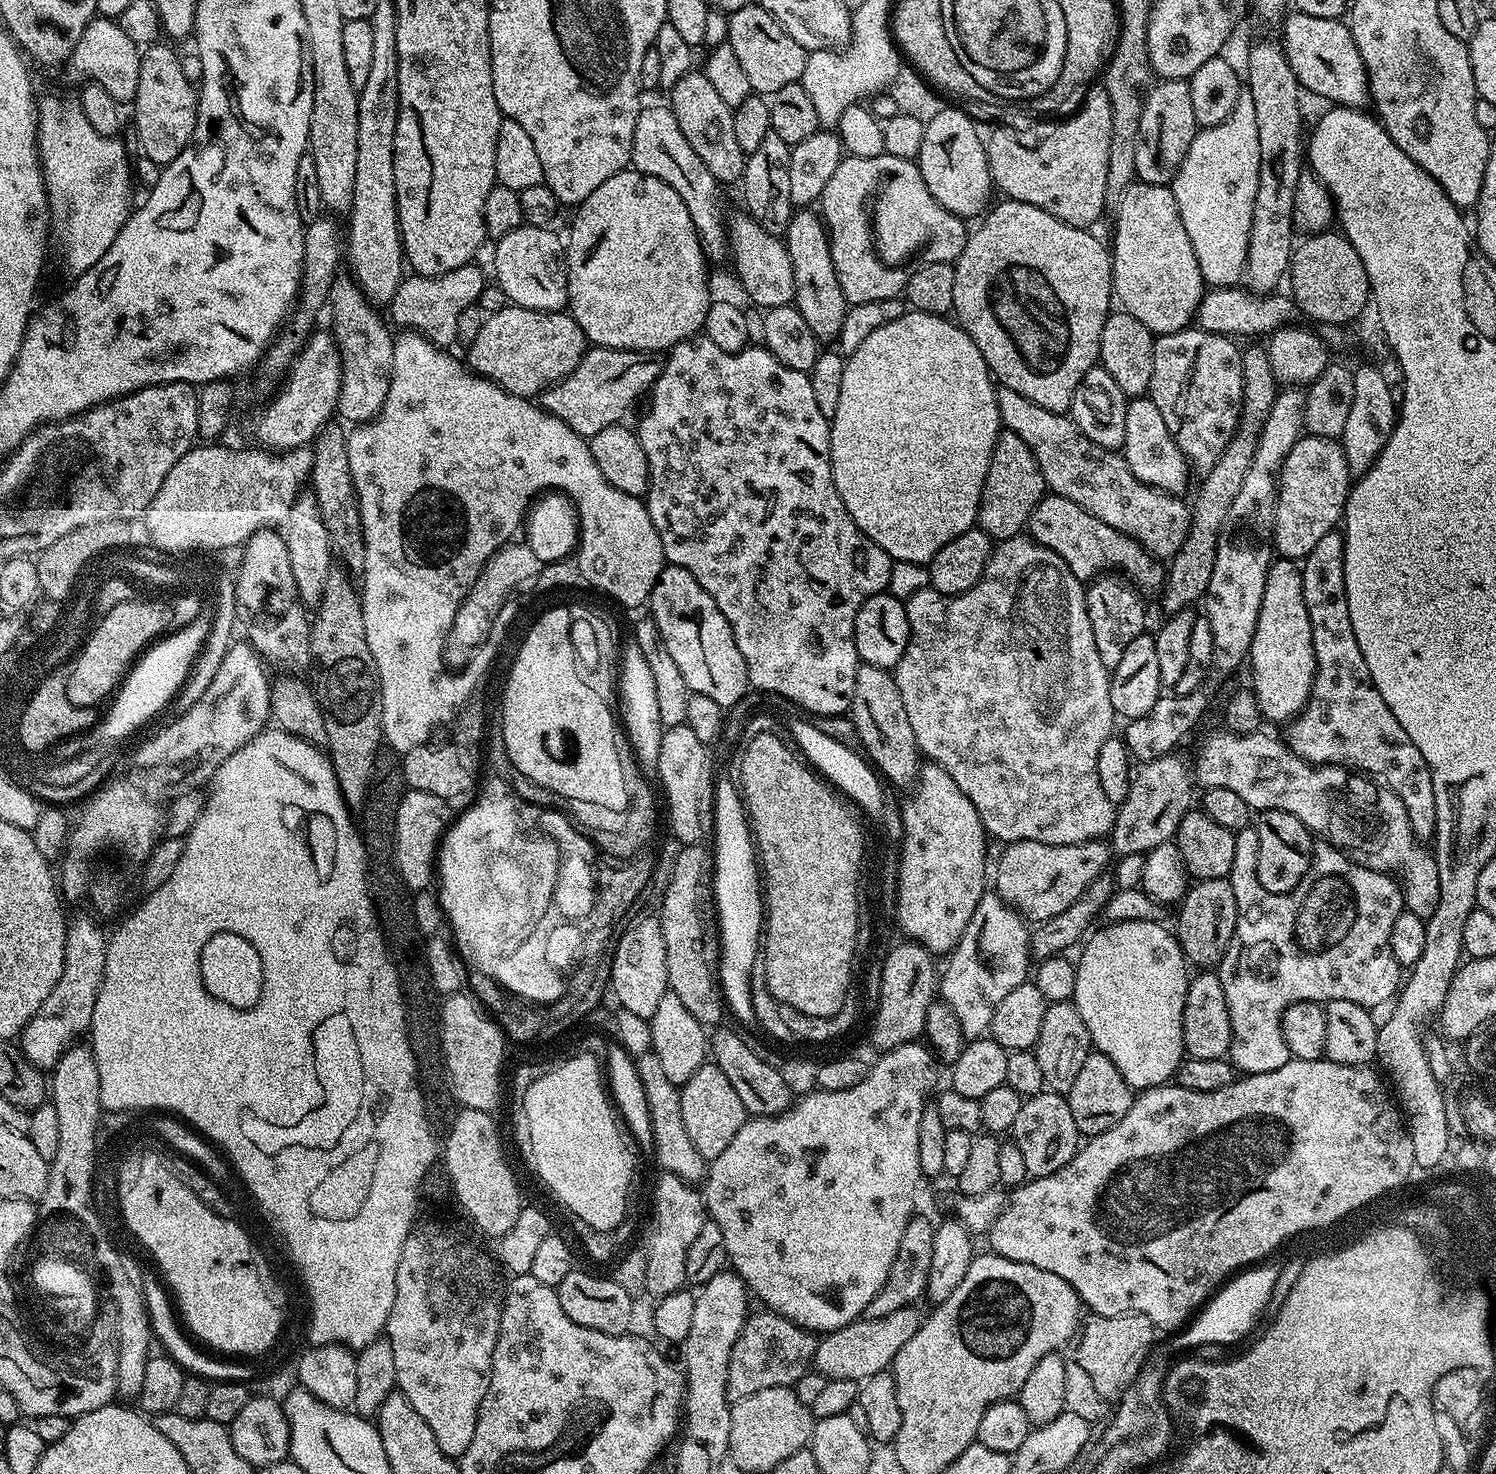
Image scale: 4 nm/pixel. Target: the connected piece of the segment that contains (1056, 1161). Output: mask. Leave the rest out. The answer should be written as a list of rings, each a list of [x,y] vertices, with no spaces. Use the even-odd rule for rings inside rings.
[[[1047,1090],[1029,1095],[1022,1110],[1018,1110],[1014,1117],[1010,1140],[1018,1146],[1026,1161],[1029,1177],[1049,1176],[1062,1170],[1062,1166],[1069,1164],[1082,1147],[1082,1134],[1078,1122],[1074,1122],[1074,1114],[1070,1114],[1067,1095]]]

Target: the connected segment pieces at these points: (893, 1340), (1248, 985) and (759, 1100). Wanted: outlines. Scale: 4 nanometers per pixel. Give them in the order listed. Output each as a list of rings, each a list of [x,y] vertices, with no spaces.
[[[915,1307],[903,1308],[894,1310],[894,1314],[886,1314],[886,1318],[861,1318],[827,1333],[816,1345],[816,1353],[812,1359],[815,1371],[830,1380],[846,1378],[857,1382],[866,1381],[880,1371],[889,1371],[898,1350],[902,1350],[902,1346],[910,1342],[910,1338],[914,1338],[914,1334],[920,1329],[922,1316],[916,1311]]]
[[[1249,826],[1236,833],[1234,866],[1230,866],[1230,874],[1226,877],[1230,882],[1230,886],[1234,886],[1234,898],[1238,906],[1238,922],[1234,926],[1234,938],[1230,938],[1228,949],[1220,959],[1218,975],[1222,982],[1222,990],[1226,994],[1226,1006],[1230,1010],[1232,1037],[1230,1038],[1227,1059],[1232,1061],[1232,1066],[1237,1073],[1250,1076],[1266,1074],[1270,1070],[1278,1070],[1278,1066],[1286,1066],[1290,1053],[1286,1042],[1282,1038],[1282,1026],[1280,1025],[1286,1006],[1290,1006],[1294,1002],[1302,1002],[1303,1000],[1314,1000],[1317,1002],[1345,1000],[1346,1002],[1358,1002],[1363,1008],[1369,1010],[1376,1010],[1379,1004],[1386,1003],[1388,999],[1389,1003],[1399,993],[1402,987],[1402,969],[1400,963],[1394,958],[1394,954],[1390,954],[1390,926],[1394,926],[1394,918],[1398,918],[1398,914],[1405,911],[1404,893],[1395,875],[1387,872],[1375,872],[1366,866],[1356,864],[1348,857],[1346,852],[1340,851],[1340,849],[1327,842],[1317,843],[1313,847],[1312,861],[1302,878],[1302,882],[1298,882],[1298,886],[1294,886],[1294,890],[1289,892],[1270,894],[1270,890],[1266,890],[1262,886],[1262,882],[1258,882],[1257,866],[1258,834],[1255,827]]]
[[[720,1032],[710,1040],[710,1056],[718,1070],[726,1074],[730,1086],[742,1098],[742,1106],[749,1117],[777,1116],[778,1113],[788,1109],[793,1103],[792,1088],[784,1081],[785,1073],[779,1067],[764,1062],[762,1057],[756,1056],[756,1049],[748,1045],[736,1032]]]

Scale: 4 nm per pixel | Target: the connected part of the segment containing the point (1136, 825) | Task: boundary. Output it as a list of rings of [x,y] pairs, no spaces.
[[[1168,753],[1158,759],[1147,761],[1135,773],[1127,798],[1117,807],[1115,825],[1110,833],[1110,847],[1115,855],[1121,857],[1126,854],[1146,854],[1154,846],[1169,843],[1175,837],[1182,818],[1191,811],[1192,796],[1194,790],[1196,791],[1194,772],[1189,761],[1187,764],[1176,755]]]

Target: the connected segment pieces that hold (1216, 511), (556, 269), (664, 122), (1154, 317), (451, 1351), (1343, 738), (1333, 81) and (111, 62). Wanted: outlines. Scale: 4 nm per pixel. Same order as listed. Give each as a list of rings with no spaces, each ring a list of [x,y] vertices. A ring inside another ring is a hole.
[[[1252,342],[1247,349],[1243,349],[1244,365],[1242,376],[1244,378],[1244,401],[1240,411],[1240,426],[1230,438],[1222,458],[1218,460],[1211,470],[1203,475],[1200,484],[1200,493],[1196,501],[1191,501],[1192,526],[1184,545],[1171,557],[1166,568],[1166,583],[1159,593],[1160,604],[1165,613],[1183,612],[1191,609],[1191,604],[1199,605],[1208,593],[1210,574],[1214,574],[1214,558],[1216,557],[1216,543],[1224,529],[1226,514],[1230,514],[1230,505],[1238,490],[1242,490],[1242,482],[1246,482],[1246,474],[1254,462],[1254,454],[1258,450],[1258,442],[1262,434],[1262,426],[1270,414],[1276,401],[1278,385],[1274,378],[1274,370],[1270,366],[1267,347],[1263,343]]]
[[[524,224],[499,237],[496,244],[496,280],[504,291],[505,301],[517,308],[529,308],[539,312],[563,312],[568,308],[568,254],[565,241],[551,227],[539,228]]]
[[[641,107],[638,122],[634,126],[634,142],[632,143],[632,163],[635,171],[658,178],[686,202],[686,210],[690,210],[690,218],[694,218],[696,232],[700,236],[700,244],[704,247],[705,257],[709,261],[727,261],[730,256],[728,247],[728,229],[726,227],[726,211],[720,205],[721,185],[706,170],[706,162],[694,154],[690,142],[686,142],[678,118],[674,118],[671,107]]]
[[[1135,182],[1129,186],[1122,194],[1121,204],[1115,208],[1114,217],[1116,217],[1116,233],[1110,239],[1110,255],[1112,257],[1112,290],[1115,299],[1120,300],[1119,307],[1125,312],[1134,314],[1142,326],[1146,326],[1156,336],[1165,336],[1182,331],[1183,328],[1189,327],[1196,319],[1196,311],[1202,302],[1206,285],[1202,278],[1202,270],[1198,270],[1198,258],[1194,258],[1194,246],[1190,246],[1190,237],[1186,234],[1186,226],[1182,226],[1182,214],[1178,210],[1178,202],[1174,202],[1174,194],[1171,187],[1167,184],[1146,184]]]
[[[432,1220],[413,1227],[398,1258],[394,1306],[390,1306],[386,1329],[386,1339],[394,1350],[396,1387],[408,1399],[410,1406],[426,1418],[426,1426],[434,1430],[434,1438],[442,1454],[453,1458],[466,1454],[470,1438],[474,1438],[482,1398],[486,1398],[486,1390],[490,1386],[502,1307],[502,1280],[500,1284],[496,1277],[498,1264],[493,1257],[492,1260],[474,1241]]]
[[[1332,531],[1325,534],[1314,546],[1314,550],[1310,550],[1310,554],[1304,557],[1302,561],[1302,598],[1306,598],[1306,614],[1310,614],[1310,630],[1312,631],[1312,641],[1314,642],[1314,658],[1316,659],[1316,673],[1314,674],[1314,682],[1310,690],[1310,696],[1303,709],[1298,716],[1295,717],[1287,725],[1288,736],[1286,735],[1286,743],[1288,749],[1294,754],[1298,754],[1303,760],[1308,760],[1312,764],[1341,764],[1344,768],[1353,769],[1361,774],[1367,774],[1369,777],[1375,778],[1384,787],[1388,788],[1394,794],[1398,794],[1398,798],[1406,806],[1406,814],[1410,818],[1410,826],[1414,830],[1414,834],[1418,838],[1424,836],[1431,837],[1436,830],[1436,807],[1434,806],[1434,778],[1430,774],[1430,765],[1426,762],[1426,758],[1422,758],[1422,750],[1418,750],[1418,746],[1414,746],[1414,742],[1410,738],[1410,734],[1406,734],[1406,730],[1402,730],[1402,725],[1398,722],[1398,718],[1394,718],[1394,714],[1390,714],[1390,706],[1386,706],[1386,702],[1382,699],[1382,694],[1378,694],[1378,690],[1372,685],[1370,678],[1370,670],[1366,670],[1366,658],[1362,658],[1362,650],[1358,650],[1358,638],[1354,638],[1354,626],[1350,626],[1350,606],[1346,606],[1346,582],[1344,581],[1344,538],[1339,531]]]
[[[1292,10],[1284,20],[1282,47],[1290,62],[1290,70],[1294,70],[1305,93],[1313,92],[1329,100],[1329,105],[1341,108],[1363,109],[1364,103],[1369,103],[1366,66],[1362,54],[1358,54],[1352,29],[1343,19],[1314,18],[1314,14]]]
[[[93,18],[82,38],[78,38],[78,46],[74,46],[66,68],[74,75],[81,76],[81,81],[105,87],[108,93],[118,98],[121,106],[128,106],[136,98],[141,55],[141,49],[132,41],[130,34],[122,30],[119,22],[115,19]]]

